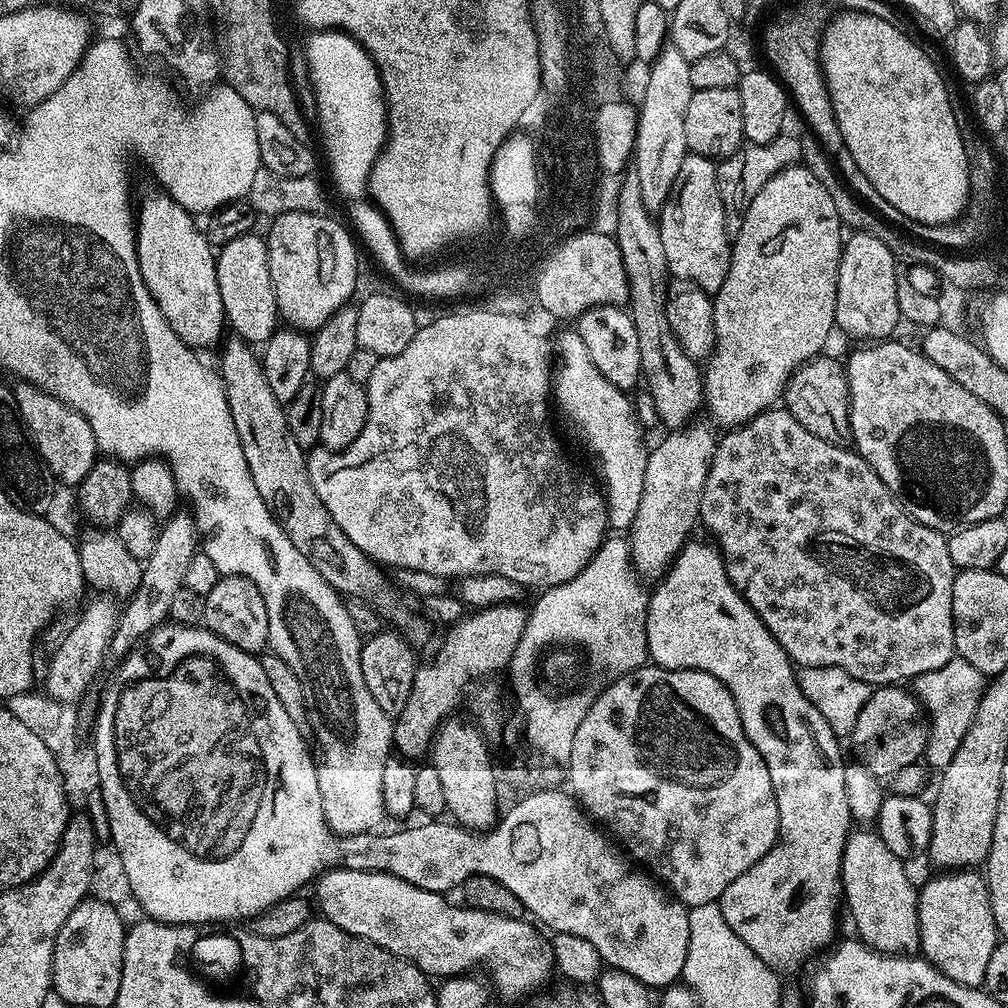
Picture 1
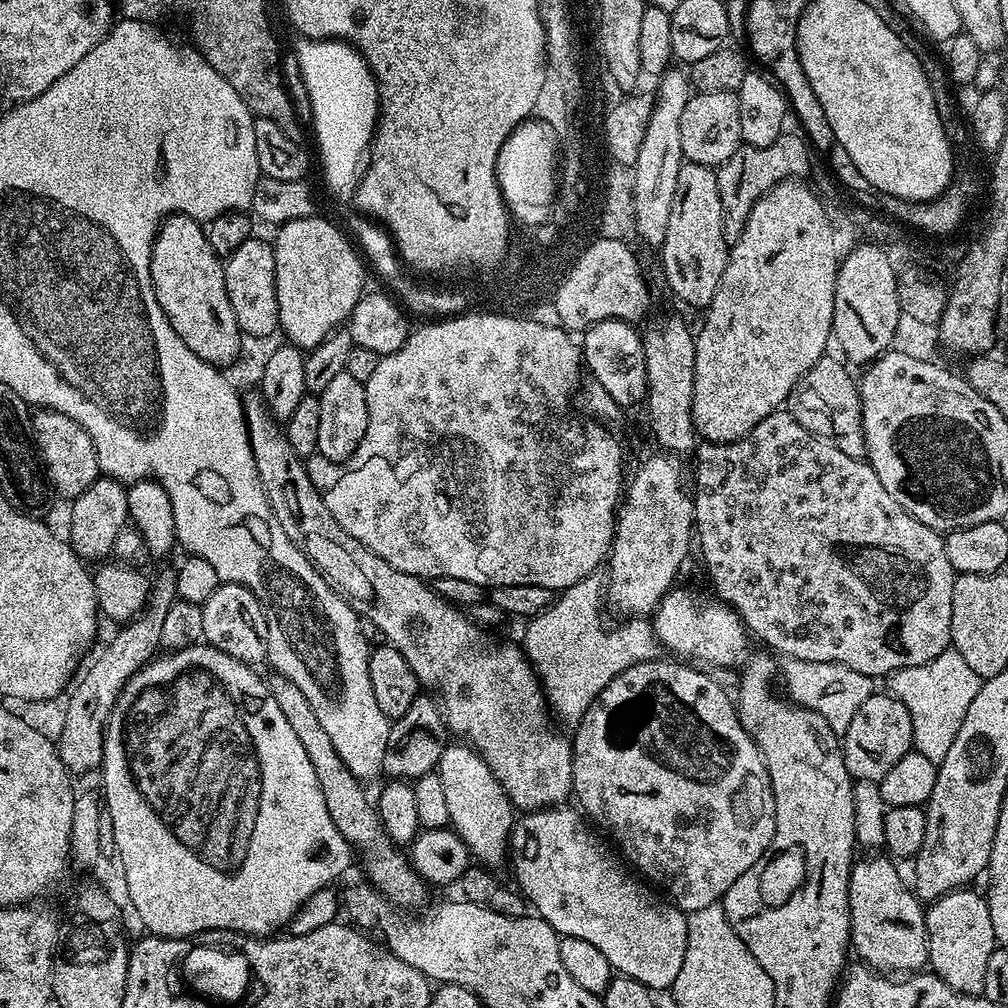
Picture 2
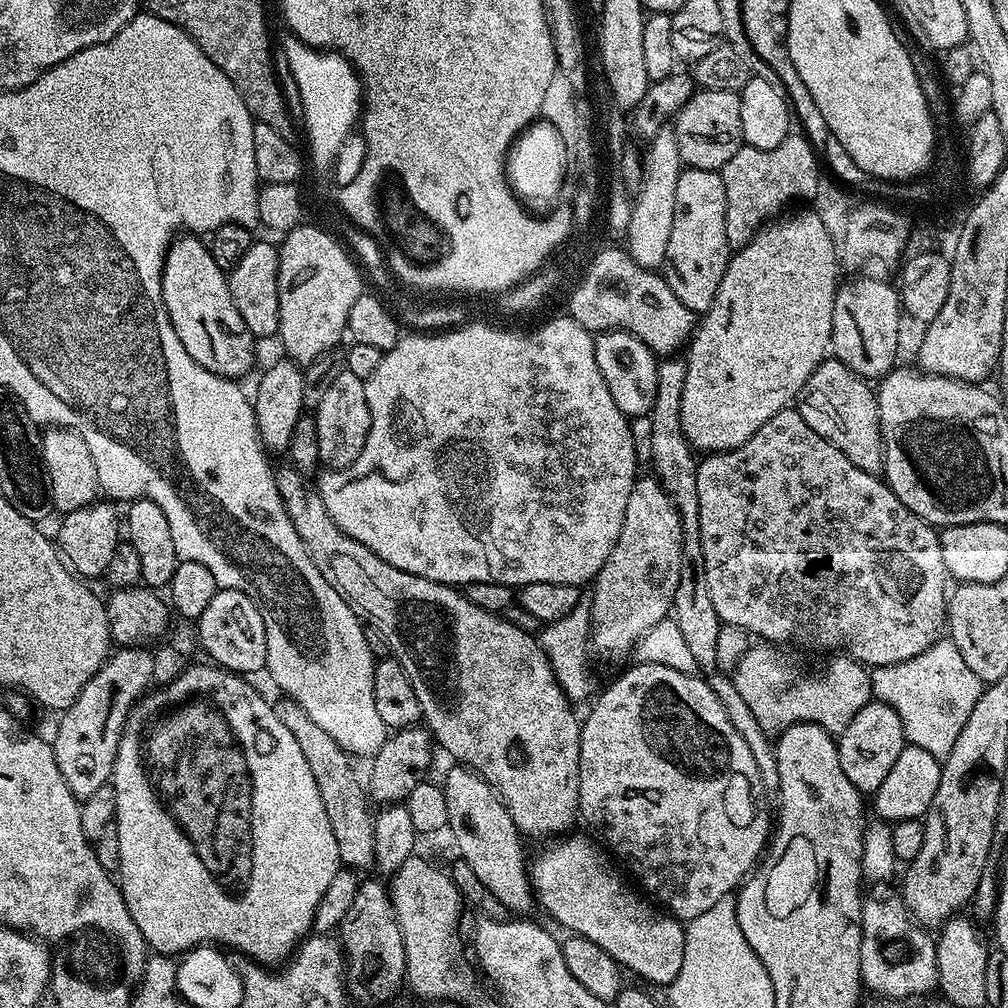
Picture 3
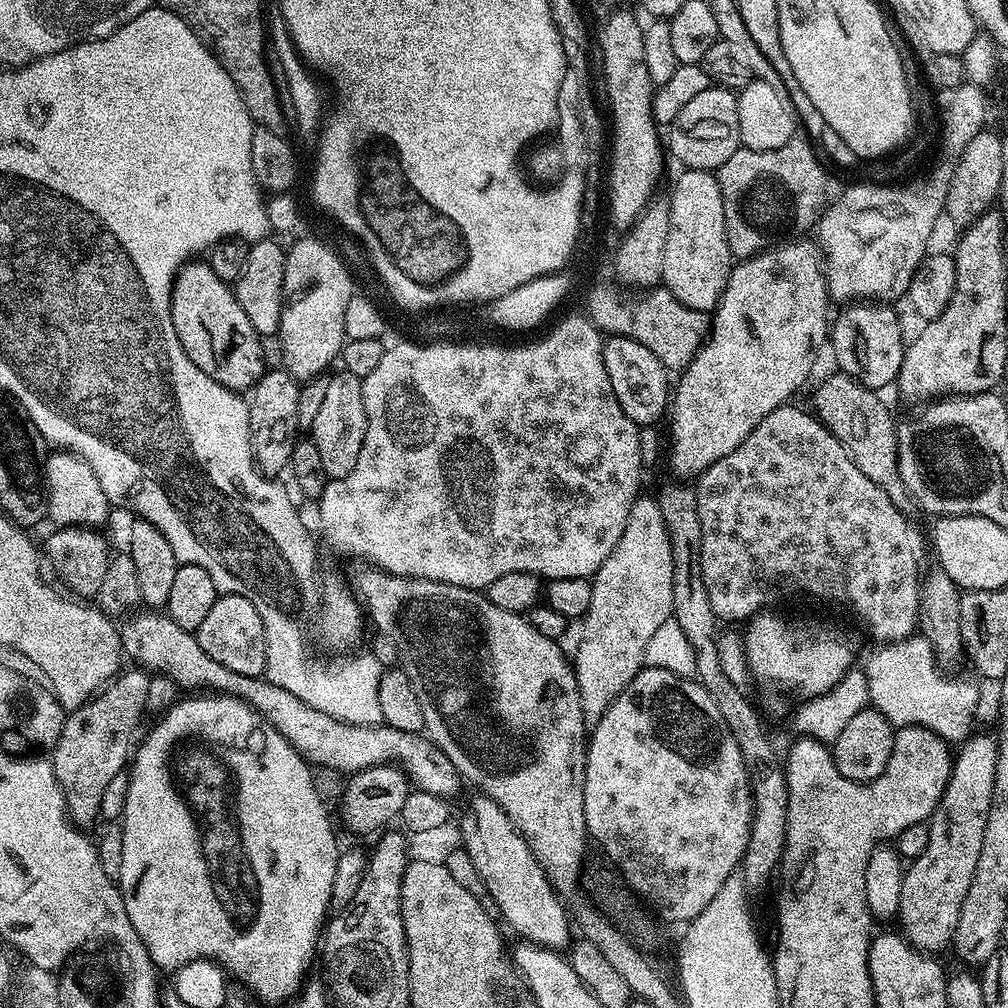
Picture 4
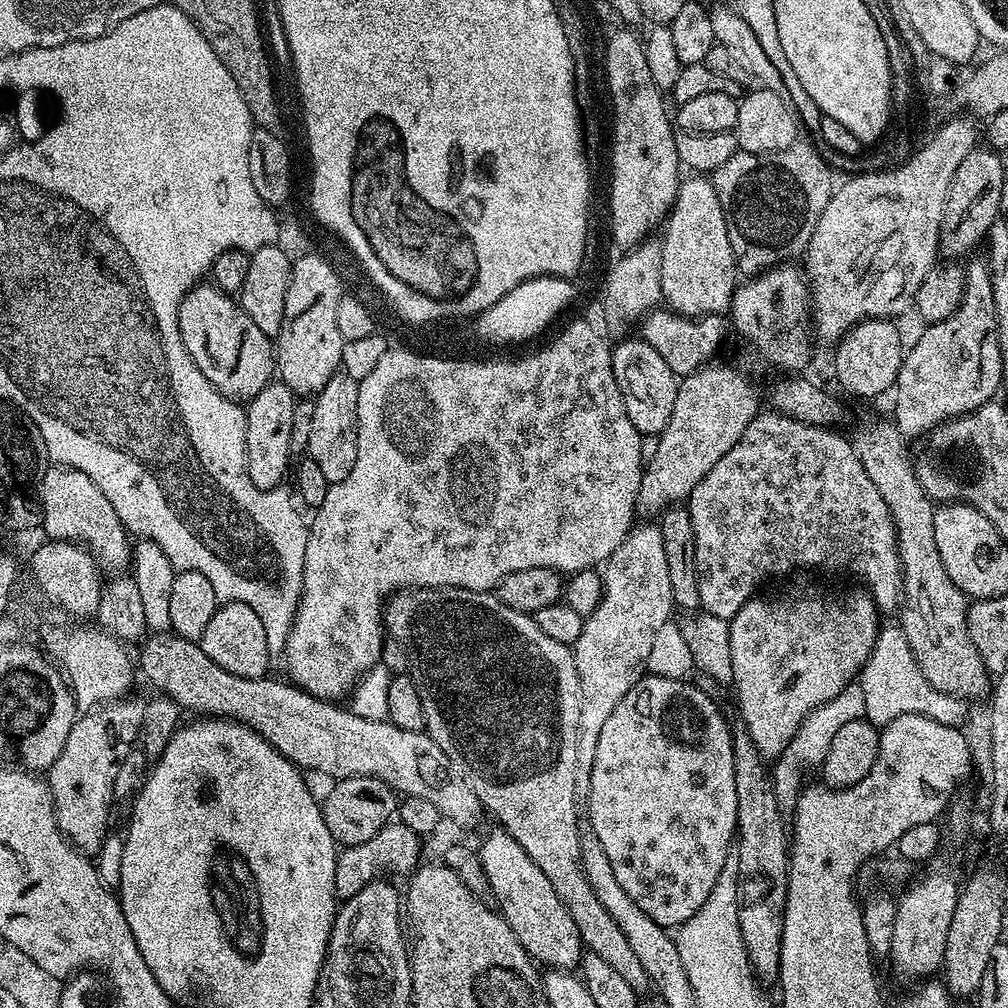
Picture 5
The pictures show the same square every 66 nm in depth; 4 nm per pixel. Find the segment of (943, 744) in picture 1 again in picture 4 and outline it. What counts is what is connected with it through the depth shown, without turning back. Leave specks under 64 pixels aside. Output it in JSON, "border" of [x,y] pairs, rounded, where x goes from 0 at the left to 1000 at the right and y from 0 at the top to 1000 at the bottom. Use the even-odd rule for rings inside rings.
{"border":[[[907,629],[888,639],[873,639],[870,647],[855,659],[861,682],[861,697],[875,707],[886,723],[918,722],[938,736],[960,733],[964,709],[972,698],[972,687],[960,675],[947,675],[936,667],[929,646],[921,635]]]}

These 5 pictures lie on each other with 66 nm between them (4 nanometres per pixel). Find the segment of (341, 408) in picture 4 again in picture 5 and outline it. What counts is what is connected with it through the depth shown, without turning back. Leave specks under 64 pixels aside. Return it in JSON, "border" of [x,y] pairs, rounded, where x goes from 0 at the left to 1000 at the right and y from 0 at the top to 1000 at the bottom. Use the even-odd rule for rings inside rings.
{"border":[[[340,367],[333,370],[323,379],[323,383],[314,389],[312,398],[312,417],[309,420],[308,437],[305,451],[319,466],[326,480],[334,480],[351,466],[351,458],[355,454],[355,427],[353,412],[355,411],[356,380],[342,371]]]}

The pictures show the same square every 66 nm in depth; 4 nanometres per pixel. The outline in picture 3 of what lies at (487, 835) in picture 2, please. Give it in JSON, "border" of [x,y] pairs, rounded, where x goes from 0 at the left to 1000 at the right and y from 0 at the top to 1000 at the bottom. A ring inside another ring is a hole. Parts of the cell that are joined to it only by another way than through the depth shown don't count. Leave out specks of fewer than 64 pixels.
{"border":[[[448,760],[448,763],[441,768],[440,774],[438,773],[438,781],[442,788],[443,824],[448,825],[448,833],[456,844],[455,852],[463,855],[466,863],[470,863],[474,875],[478,875],[478,879],[482,879],[482,883],[486,883],[486,887],[490,887],[490,891],[494,891],[498,899],[502,899],[512,907],[524,907],[528,897],[530,901],[530,889],[526,861],[522,853],[520,857],[520,841],[516,838],[518,826],[512,820],[510,812],[506,812],[502,800],[496,794],[496,789],[474,767],[459,760]]]}

